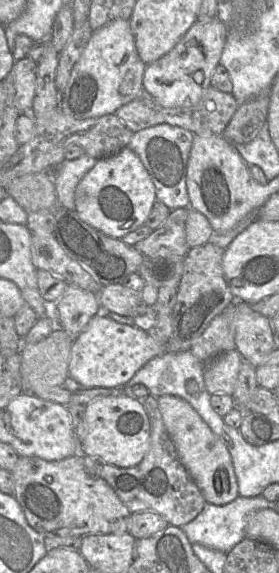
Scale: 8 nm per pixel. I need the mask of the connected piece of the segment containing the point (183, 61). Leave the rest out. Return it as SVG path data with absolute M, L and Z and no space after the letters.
M217 18L195 24L163 57L146 65L143 89L164 107L188 107L196 104L204 91L211 86L211 78L220 63L226 42L226 29Z

